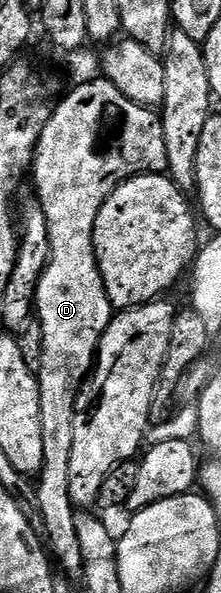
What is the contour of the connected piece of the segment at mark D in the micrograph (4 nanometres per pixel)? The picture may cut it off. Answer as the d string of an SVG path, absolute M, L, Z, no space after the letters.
M101 77L93 80L92 83L80 82L71 86L72 90L62 99L58 99L55 111L51 114L49 124L45 124L45 128L39 137L39 145L35 148L35 160L33 163L33 178L35 174L35 186L39 202L43 205L45 212L45 220L49 228L49 244L51 245L51 255L49 256L49 264L45 268L45 272L41 276L41 280L35 289L35 308L34 313L39 318L39 327L37 333L43 344L43 351L39 353L39 364L37 367L37 377L39 379L39 391L41 392L41 436L45 439L45 456L43 457L43 467L37 475L37 505L39 508L39 518L42 533L45 535L46 545L49 547L50 553L53 555L54 561L57 563L58 569L63 572L71 572L67 570L82 571L83 557L81 556L81 540L77 536L77 513L76 507L71 505L71 497L69 496L69 460L73 453L73 428L77 417L77 409L75 405L79 402L79 382L86 383L89 375L92 373L95 365L95 360L99 352L99 345L103 339L103 334L109 328L113 317L113 307L109 296L105 292L105 284L103 277L99 271L97 264L97 256L95 255L95 245L93 244L93 228L97 224L97 212L101 212L101 208L105 204L105 200L109 200L109 196L121 183L127 182L130 178L137 174L161 174L167 169L167 156L165 154L165 132L163 131L163 123L160 115L154 109L138 106L133 100L129 100L120 90L118 90L109 79Z

